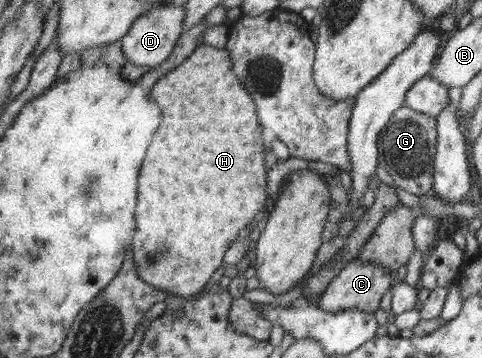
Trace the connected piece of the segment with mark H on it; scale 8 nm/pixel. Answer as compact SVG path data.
M199 44L189 55L188 58L179 64L174 70L171 70L156 82L156 86L152 88L152 102L158 104L160 112L162 112L162 124L158 128L158 132L154 134L152 144L148 146L142 170L140 170L140 186L138 186L138 198L140 198L140 206L136 210L136 234L134 234L134 244L132 244L132 252L134 252L134 262L136 262L136 270L140 274L140 278L155 286L156 288L165 290L168 294L177 295L178 297L194 297L194 294L203 290L209 282L210 277L218 267L222 264L224 253L234 240L241 238L243 232L240 232L244 226L249 227L266 211L270 205L266 192L266 170L264 170L264 142L260 136L260 128L258 128L258 115L256 105L247 94L244 85L238 80L233 73L233 62L226 49L220 50L215 46Z

